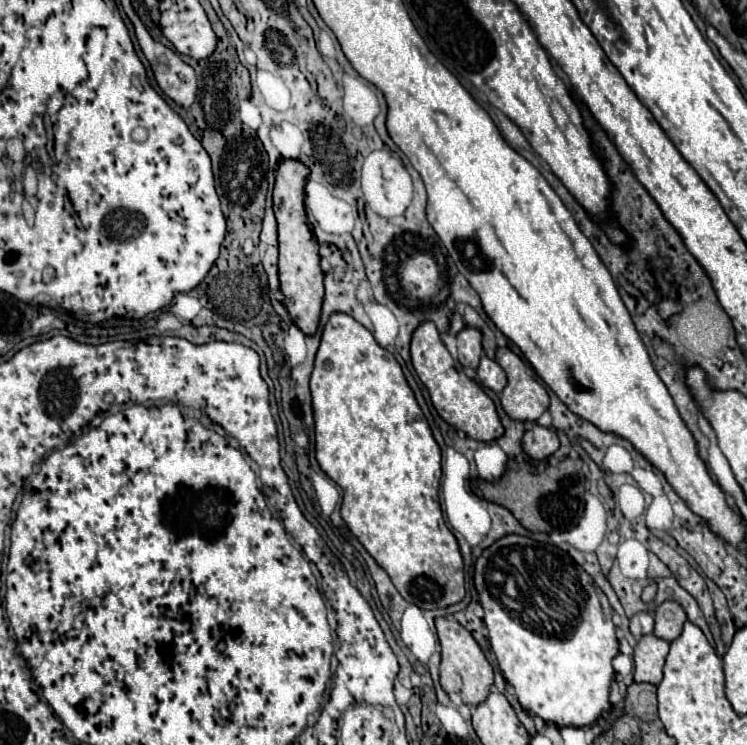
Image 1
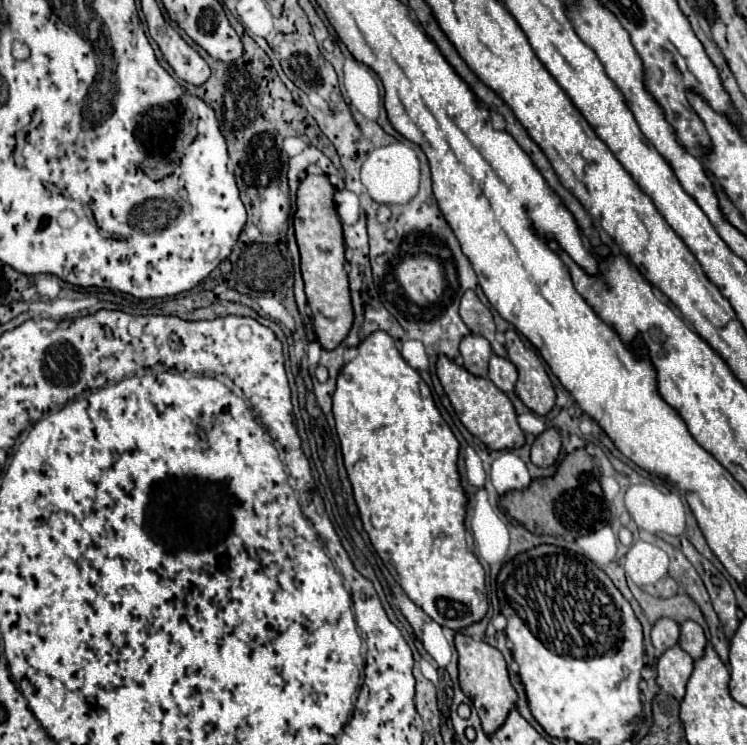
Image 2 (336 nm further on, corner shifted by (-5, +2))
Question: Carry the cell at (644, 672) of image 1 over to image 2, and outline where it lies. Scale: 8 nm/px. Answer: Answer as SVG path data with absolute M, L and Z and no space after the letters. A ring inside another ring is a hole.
M676 645L668 649L658 661L658 685L662 687L662 691L682 701L692 671L694 671L694 659Z

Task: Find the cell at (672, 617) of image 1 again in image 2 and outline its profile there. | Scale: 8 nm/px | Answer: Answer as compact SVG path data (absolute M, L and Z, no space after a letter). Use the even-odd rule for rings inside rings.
M684 621L680 625L680 641L678 645L690 653L692 659L700 659L704 655L704 647L706 647L706 635L702 631L702 627L694 621Z

